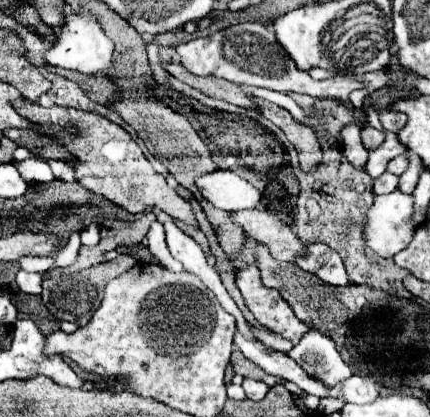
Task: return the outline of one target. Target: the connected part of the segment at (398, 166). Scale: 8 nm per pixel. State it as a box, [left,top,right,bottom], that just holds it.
[387,155,407,175]

